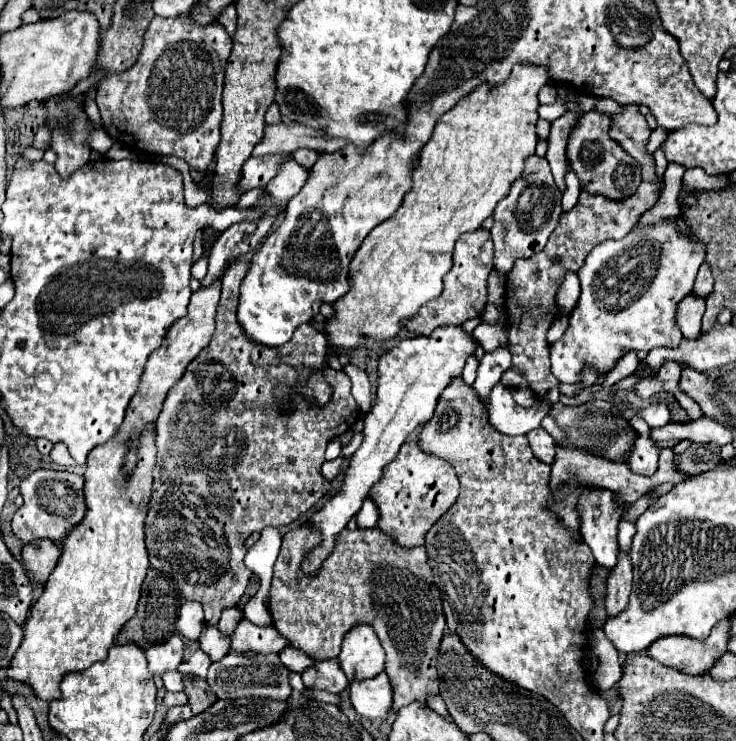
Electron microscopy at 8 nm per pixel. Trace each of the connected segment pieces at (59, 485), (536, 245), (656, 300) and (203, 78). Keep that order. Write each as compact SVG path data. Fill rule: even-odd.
M34 470L30 472L22 484L20 494L24 498L24 504L16 510L12 518L12 532L16 538L20 538L24 544L36 544L40 540L52 540L54 544L60 544L76 524L84 518L84 478L74 472L56 472L56 470Z
M530 156L526 160L522 176L514 182L510 194L504 200L500 200L500 204L496 204L494 208L494 226L490 228L494 240L494 268L500 268L500 272L508 274L516 260L532 258L536 252L544 248L548 236L560 220L560 200L562 194L554 184L546 158Z
M664 218L654 226L644 226L640 230L628 232L622 240L608 240L604 244L598 244L590 254L584 266L578 272L582 294L576 302L576 308L570 314L570 324L564 336L556 342L552 342L550 348L550 362L552 362L552 374L562 384L578 384L580 374L586 366L592 366L598 376L608 374L616 362L630 350L652 350L656 346L664 348L676 348L682 340L682 332L676 324L676 310L678 302L686 298L692 292L696 272L700 264L704 262L706 248L702 240L694 240L686 234L682 234L676 226L676 218Z
M188 14L176 16L176 18L162 18L154 16L150 22L146 36L144 36L144 48L128 72L108 76L100 82L96 102L102 114L102 122L106 132L134 148L142 154L174 154L190 164L190 174L194 184L202 182L208 166L214 158L216 146L220 142L220 122L222 122L222 88L224 88L224 72L226 72L226 60L230 56L232 38L226 34L226 30L214 22L210 26L194 26Z

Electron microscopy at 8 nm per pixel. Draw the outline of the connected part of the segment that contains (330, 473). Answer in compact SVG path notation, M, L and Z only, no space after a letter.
M336 458L336 460L332 460L332 462L324 462L322 468L320 468L320 472L324 472L324 478L326 478L326 480L332 480L332 478L336 478L336 476L340 474L342 464L344 464L342 458Z

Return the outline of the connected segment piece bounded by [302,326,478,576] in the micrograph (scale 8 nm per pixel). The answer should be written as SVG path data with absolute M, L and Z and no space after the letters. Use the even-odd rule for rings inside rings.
M440 326L430 336L414 336L402 340L396 348L380 358L376 402L364 418L362 444L352 454L350 464L344 470L342 486L330 496L328 502L324 502L320 510L316 510L306 520L306 524L322 536L322 540L318 548L312 548L312 552L304 556L304 576L314 576L316 572L320 572L324 560L336 546L336 536L346 528L350 518L358 514L362 502L370 496L372 486L380 482L384 468L398 456L398 450L406 442L408 434L432 418L440 392L444 392L452 378L462 374L468 356L472 356L476 350L476 344L476 338L464 332L462 326Z

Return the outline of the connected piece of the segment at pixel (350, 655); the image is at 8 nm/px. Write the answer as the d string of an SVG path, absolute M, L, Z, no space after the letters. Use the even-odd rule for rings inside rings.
M368 624L350 628L344 636L338 660L348 680L378 676L384 670L384 650L376 632Z

